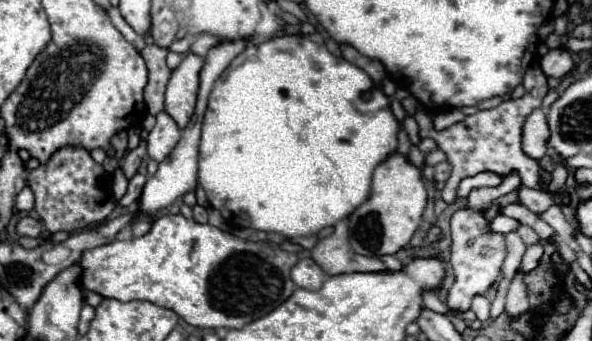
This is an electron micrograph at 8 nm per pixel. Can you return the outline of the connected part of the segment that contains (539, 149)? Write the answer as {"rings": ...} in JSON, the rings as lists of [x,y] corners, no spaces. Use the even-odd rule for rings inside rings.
{"rings":[[[535,109],[523,125],[523,151],[533,159],[541,159],[549,149],[549,137],[547,115],[543,109]]]}

